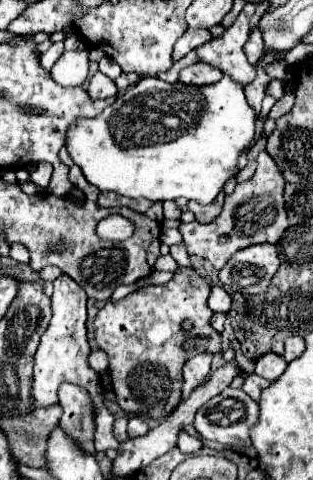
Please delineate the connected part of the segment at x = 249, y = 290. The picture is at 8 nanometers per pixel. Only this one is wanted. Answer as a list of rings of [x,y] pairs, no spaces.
[[[252,245],[238,251],[220,271],[220,281],[230,291],[244,291],[244,295],[258,295],[268,289],[270,279],[280,267],[276,245]]]

